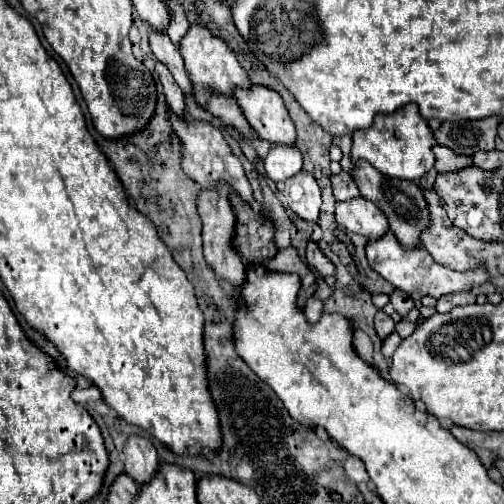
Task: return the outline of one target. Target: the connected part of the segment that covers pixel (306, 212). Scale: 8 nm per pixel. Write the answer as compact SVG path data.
M300 171L298 175L286 179L286 203L288 207L304 221L316 223L320 215L320 187L316 179L308 171Z

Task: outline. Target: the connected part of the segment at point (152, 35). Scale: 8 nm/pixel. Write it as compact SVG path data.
M150 29L148 31L148 41L150 41L150 47L152 47L154 57L170 69L170 73L174 75L176 83L180 85L180 89L184 93L192 93L192 83L190 83L190 79L186 75L180 49L170 41L170 37L164 31Z

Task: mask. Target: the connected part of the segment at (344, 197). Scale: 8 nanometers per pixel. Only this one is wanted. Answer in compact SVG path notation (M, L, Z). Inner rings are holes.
M342 171L338 175L332 175L332 189L334 189L336 201L348 201L348 199L354 199L354 197L360 195L352 175L346 173L346 171Z

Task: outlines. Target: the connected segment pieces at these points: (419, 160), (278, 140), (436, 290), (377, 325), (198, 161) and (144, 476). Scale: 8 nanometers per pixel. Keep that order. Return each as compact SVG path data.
M410 103L390 115L376 115L370 129L354 131L350 159L354 163L364 159L386 177L416 181L434 167L434 153L432 153L434 145L436 145L434 133L430 131L426 119L422 119L422 115L418 113L418 107Z
M262 85L236 91L236 101L258 135L272 145L296 145L296 129L282 103L282 97Z
M390 231L382 239L370 241L366 245L366 257L368 257L370 267L378 275L382 275L394 287L406 291L414 301L420 301L424 295L440 299L442 295L448 295L448 293L470 291L472 287L488 281L488 275L486 275L484 269L476 269L476 271L468 271L468 273L456 273L456 271L452 271L452 269L448 269L444 265L438 265L424 249L406 251Z
M378 311L374 317L374 329L378 333L380 339L384 339L386 335L390 335L394 331L394 321L392 317L388 317L384 311Z
M170 115L170 123L172 123L176 135L182 141L182 169L184 169L184 173L192 181L196 181L198 185L202 185L206 189L216 187L218 181L226 181L230 185L230 189L240 199L244 199L246 203L252 203L254 201L254 195L252 195L252 187L248 183L248 177L246 177L246 173L244 173L238 157L232 153L230 145L222 137L222 131L220 129L216 129L210 123L204 123L204 121L188 123L186 119L178 119L176 115Z
M132 435L124 445L124 465L126 473L138 483L146 485L150 477L154 477L154 471L158 471L160 459L154 449L154 445L138 435Z

